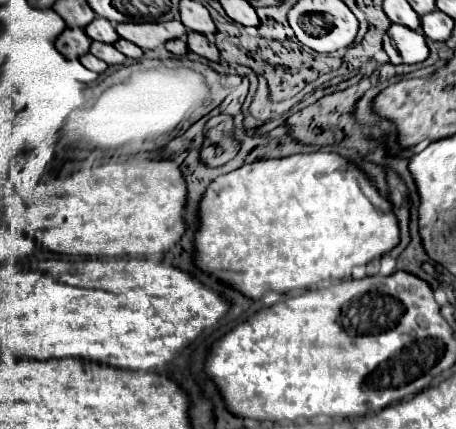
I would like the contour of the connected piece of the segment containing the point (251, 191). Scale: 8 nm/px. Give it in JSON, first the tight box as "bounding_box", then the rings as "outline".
{"bounding_box":[195,151,401,299],"outline":[[[311,151],[311,153],[297,153],[297,155],[289,155],[289,157],[281,157],[281,159],[259,159],[255,163],[243,165],[237,171],[231,171],[227,175],[217,177],[209,187],[207,193],[201,201],[201,229],[195,237],[195,263],[203,269],[209,271],[213,275],[217,275],[219,279],[223,279],[225,283],[229,283],[231,287],[239,289],[241,293],[245,293],[251,299],[261,299],[265,295],[265,291],[275,289],[275,291],[295,291],[295,289],[307,289],[313,283],[321,283],[321,281],[333,281],[333,279],[347,279],[351,275],[351,269],[357,265],[367,265],[373,259],[385,255],[387,251],[395,249],[401,241],[401,229],[399,229],[399,219],[393,213],[393,203],[389,197],[381,195],[375,181],[363,171],[359,169],[349,157],[343,157],[339,153],[325,153],[325,151]]]}

